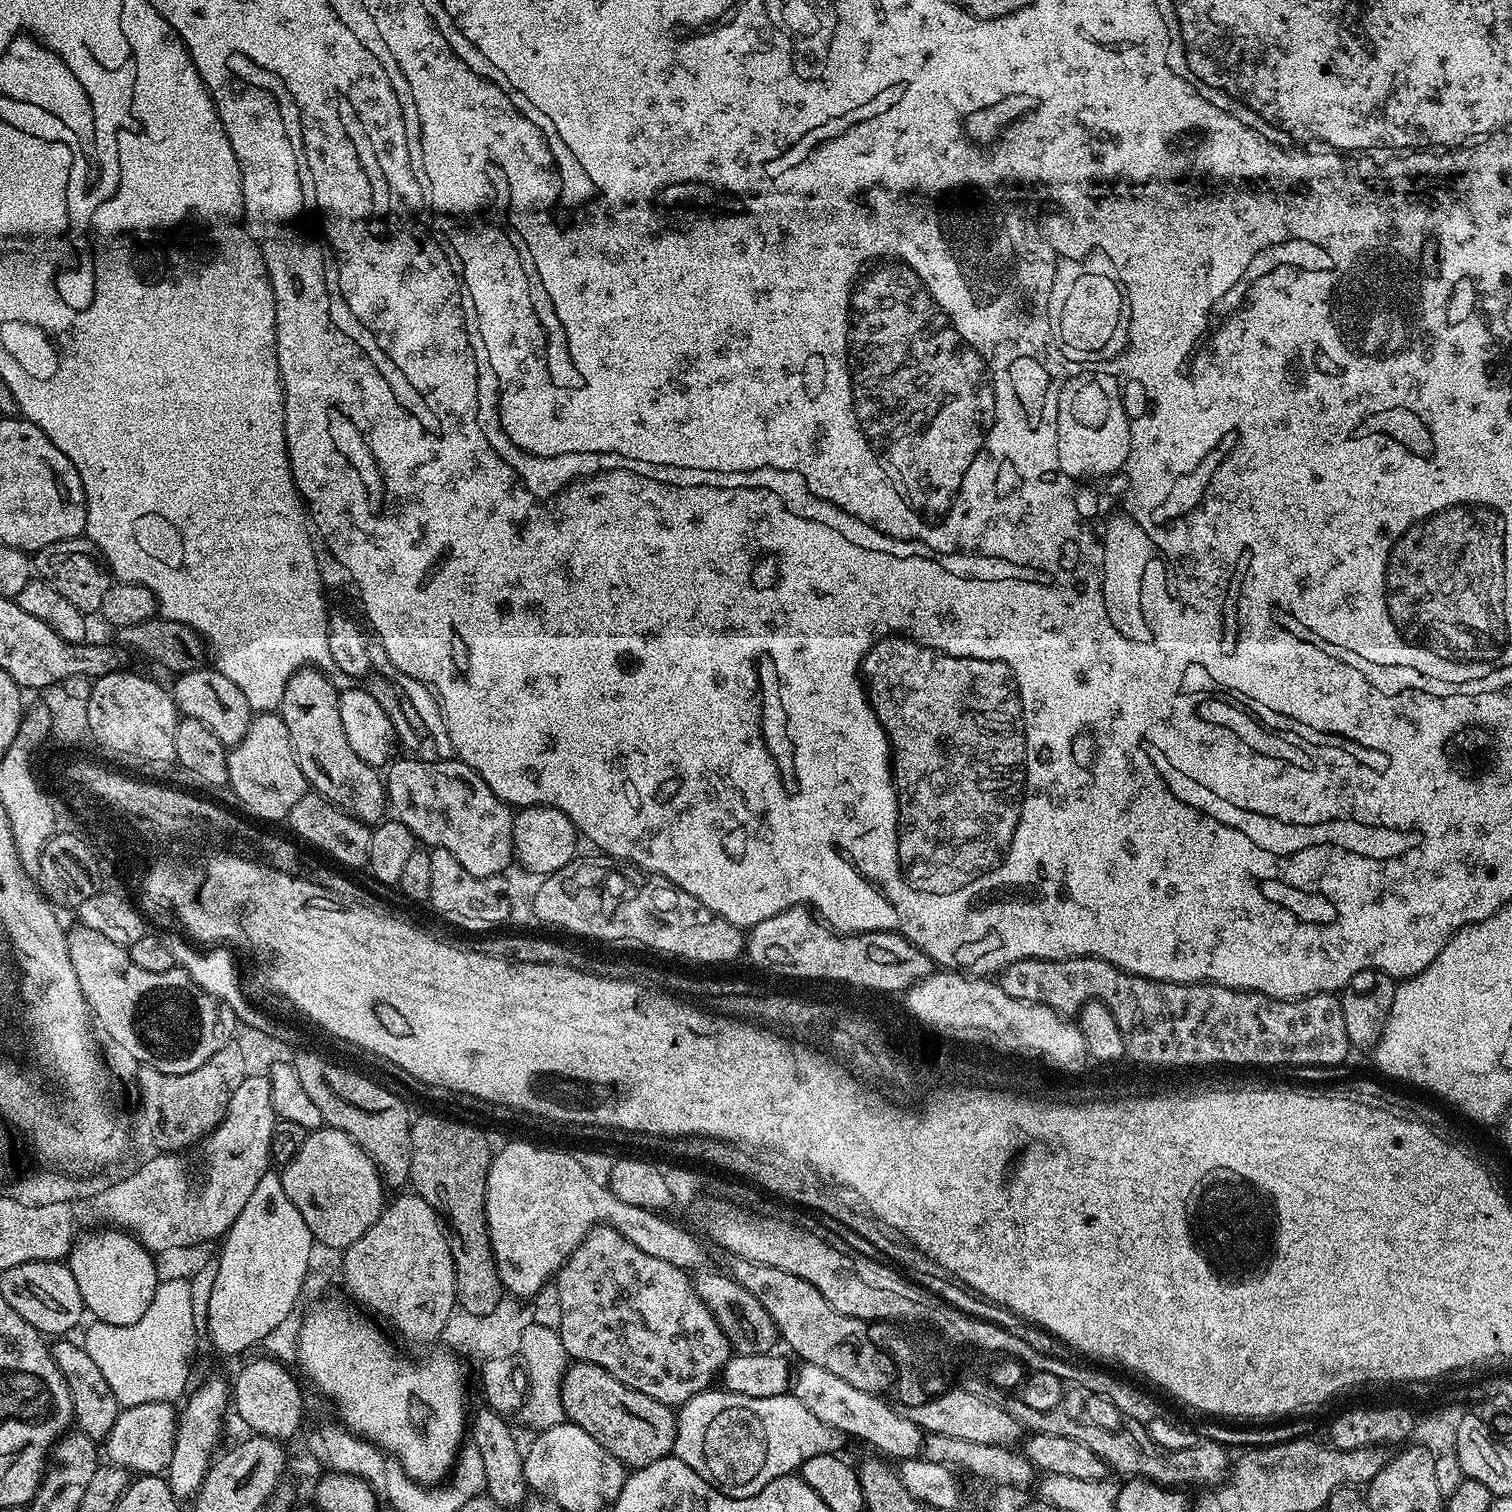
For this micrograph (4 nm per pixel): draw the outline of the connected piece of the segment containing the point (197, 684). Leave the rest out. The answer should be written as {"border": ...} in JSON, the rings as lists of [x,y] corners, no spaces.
{"border":[[[203,666],[193,672],[177,675],[174,681],[176,685],[171,685],[170,691],[172,701],[176,704],[181,717],[198,718],[198,722],[202,722],[202,726],[206,726],[206,730],[210,730],[210,734],[214,734],[214,738],[218,738],[225,746],[234,746],[242,742],[242,738],[246,738],[254,709],[250,706],[250,702],[246,702],[246,694],[242,694],[242,690],[238,690],[238,686],[234,686],[234,682],[226,678],[226,674],[216,671],[215,667]]]}

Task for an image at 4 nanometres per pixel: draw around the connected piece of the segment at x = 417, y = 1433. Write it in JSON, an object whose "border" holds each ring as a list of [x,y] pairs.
{"border":[[[321,1299],[316,1304],[317,1308],[305,1314],[300,1333],[296,1336],[296,1356],[300,1359],[301,1370],[313,1384],[310,1384],[311,1387],[331,1405],[335,1415],[336,1412],[340,1415],[338,1420],[341,1425],[379,1445],[385,1453],[399,1460],[410,1479],[422,1485],[439,1485],[458,1460],[462,1448],[460,1443],[466,1440],[466,1425],[470,1420],[468,1396],[464,1393],[464,1376],[459,1366],[444,1356],[428,1360],[425,1364],[396,1360],[372,1321],[360,1316],[362,1314],[351,1303],[348,1305],[340,1300],[326,1299]]]}

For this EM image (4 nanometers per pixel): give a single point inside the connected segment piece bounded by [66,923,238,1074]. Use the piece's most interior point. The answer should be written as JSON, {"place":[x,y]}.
{"place":[165,1021]}

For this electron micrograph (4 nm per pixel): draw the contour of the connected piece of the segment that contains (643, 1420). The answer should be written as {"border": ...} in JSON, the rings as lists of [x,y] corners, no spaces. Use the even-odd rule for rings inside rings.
{"border":[[[585,1360],[569,1363],[560,1383],[560,1397],[565,1417],[571,1423],[582,1426],[582,1430],[586,1430],[586,1434],[590,1434],[594,1442],[598,1442],[606,1451],[614,1454],[614,1458],[621,1460],[629,1469],[644,1468],[650,1462],[661,1460],[672,1452],[676,1441],[676,1412],[673,1405],[658,1402],[658,1398],[650,1398],[650,1394],[642,1394],[618,1382],[618,1378],[602,1370],[602,1366],[594,1366]]]}

